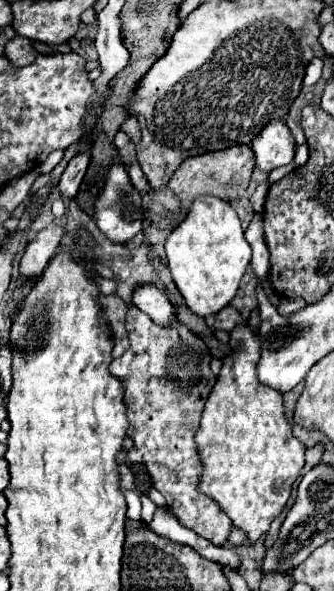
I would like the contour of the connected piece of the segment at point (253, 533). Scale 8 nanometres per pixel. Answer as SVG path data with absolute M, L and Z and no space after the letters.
M247 323L235 325L235 329L229 333L229 355L223 359L219 379L205 401L201 425L195 435L203 461L203 475L199 485L201 491L221 505L221 509L227 513L233 525L247 533L249 541L257 541L261 535L265 535L269 531L271 521L283 511L285 503L291 497L291 487L295 479L301 475L307 451L307 447L291 433L291 425L285 417L281 391L265 387L257 379L259 357L261 357L259 331L251 329Z

